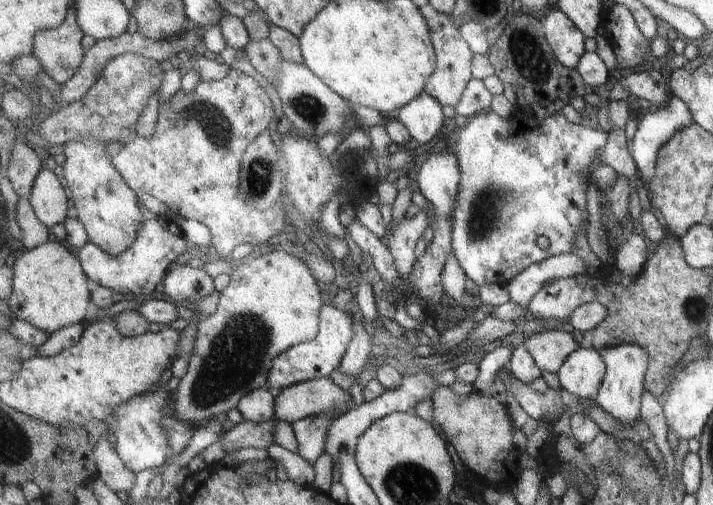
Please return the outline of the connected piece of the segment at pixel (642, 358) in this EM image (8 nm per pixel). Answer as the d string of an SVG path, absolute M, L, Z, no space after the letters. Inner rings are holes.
M622 343L599 351L606 363L606 376L600 385L597 402L600 408L609 412L617 421L625 425L632 424L641 416L641 396L646 388L646 374L650 366L647 351L636 343Z

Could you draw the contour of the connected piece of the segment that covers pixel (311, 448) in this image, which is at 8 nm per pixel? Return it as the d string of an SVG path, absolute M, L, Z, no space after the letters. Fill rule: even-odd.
M321 414L295 422L301 456L316 464L325 453L330 429L336 416Z

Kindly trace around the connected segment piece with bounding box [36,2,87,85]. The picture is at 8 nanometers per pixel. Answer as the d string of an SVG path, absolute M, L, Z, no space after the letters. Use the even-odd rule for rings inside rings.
M75 2L67 21L60 28L38 34L36 56L40 57L48 74L60 84L69 83L83 68L87 51L82 40L86 35L80 26Z

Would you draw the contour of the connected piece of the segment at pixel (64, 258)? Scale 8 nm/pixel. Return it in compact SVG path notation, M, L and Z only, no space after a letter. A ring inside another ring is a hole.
M52 239L35 249L18 254L15 266L14 290L8 299L11 310L19 319L30 321L49 335L59 330L88 322L95 307L90 277L82 259L66 248L65 242Z

